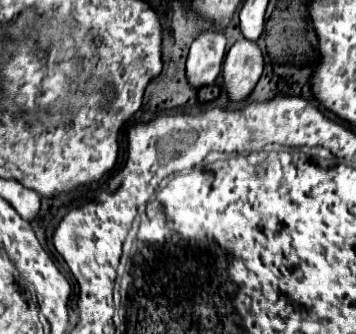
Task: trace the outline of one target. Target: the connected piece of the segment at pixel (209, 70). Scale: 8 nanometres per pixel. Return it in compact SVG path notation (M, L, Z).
M206 30L200 34L190 48L186 60L186 76L192 88L214 84L220 74L222 60L226 54L226 36L220 30Z

